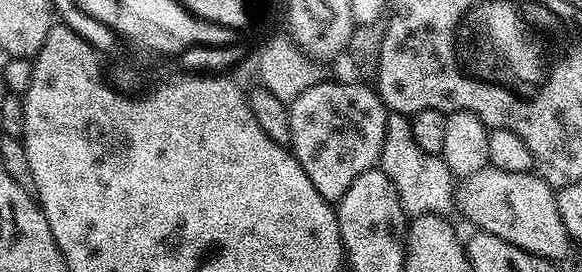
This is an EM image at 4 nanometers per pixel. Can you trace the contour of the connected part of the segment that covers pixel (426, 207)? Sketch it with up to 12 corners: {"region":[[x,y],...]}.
{"region":[[386,115],[379,167],[406,217],[448,215],[452,172]]}

